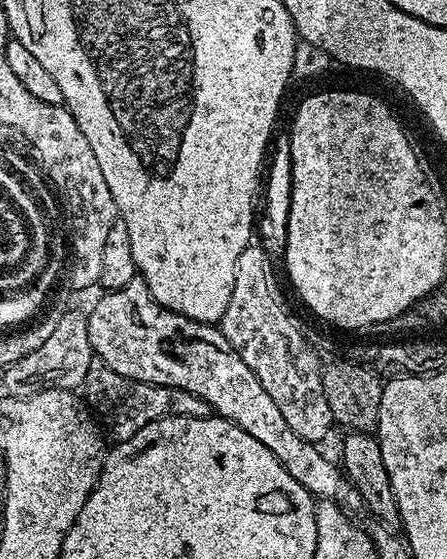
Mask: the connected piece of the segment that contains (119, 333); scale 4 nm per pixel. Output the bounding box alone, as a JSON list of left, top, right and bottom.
[87,279,365,514]

